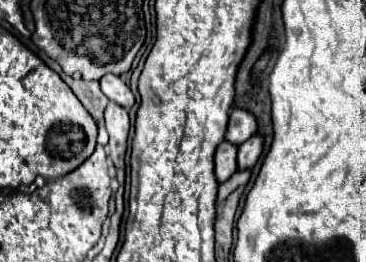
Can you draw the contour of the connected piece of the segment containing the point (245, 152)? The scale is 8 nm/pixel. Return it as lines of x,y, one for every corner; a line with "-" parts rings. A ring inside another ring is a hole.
254,133
248,141
244,141
238,149
238,169
250,169
262,153
262,145
264,137
260,133

